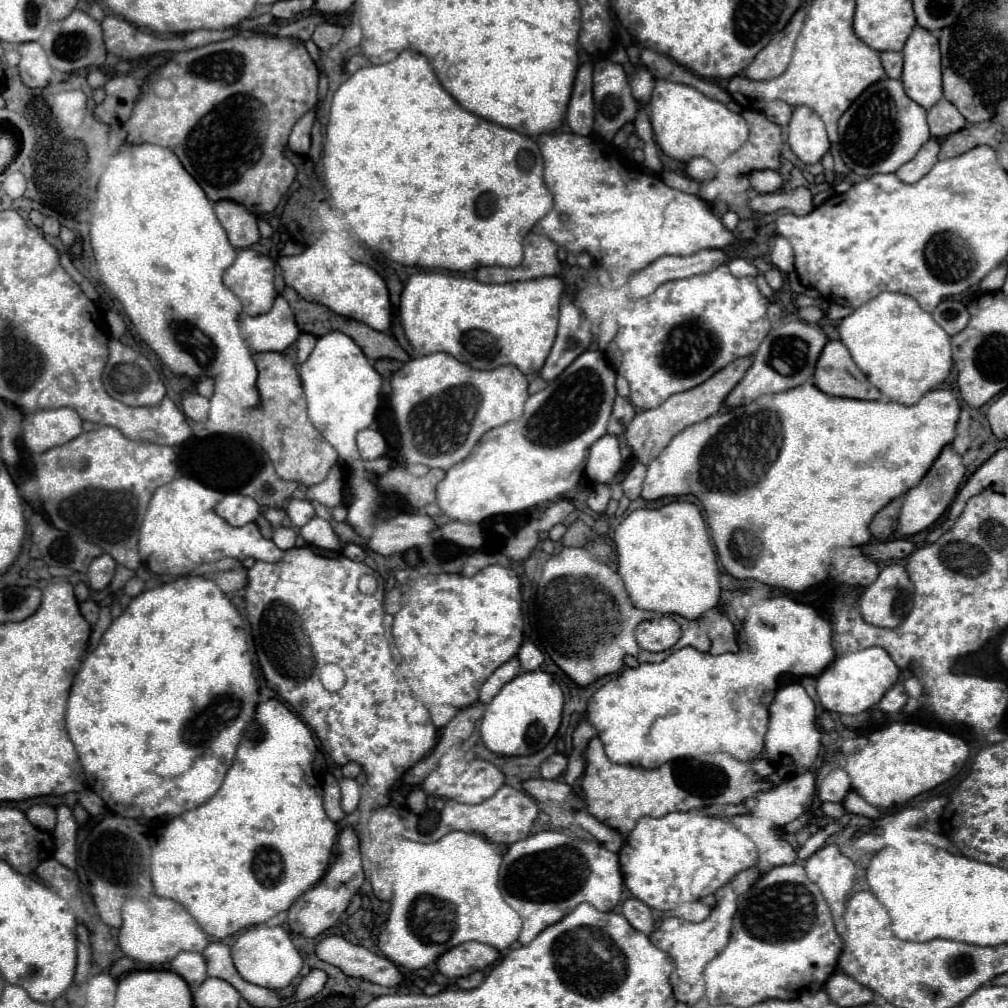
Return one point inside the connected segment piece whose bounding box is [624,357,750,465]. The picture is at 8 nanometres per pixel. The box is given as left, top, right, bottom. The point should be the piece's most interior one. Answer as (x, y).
(650, 431)

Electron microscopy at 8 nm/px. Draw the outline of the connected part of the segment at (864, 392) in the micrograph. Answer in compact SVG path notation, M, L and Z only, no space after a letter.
M828 341L824 347L816 373L814 385L832 397L852 399L880 399L880 391L866 381L866 375L854 365L850 351L842 341Z

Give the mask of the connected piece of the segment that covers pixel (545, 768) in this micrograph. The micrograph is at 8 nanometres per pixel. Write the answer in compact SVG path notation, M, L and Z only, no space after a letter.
M560 753L548 757L542 765L540 765L540 775L544 779L558 779L564 771L566 771L566 765L568 765L568 759Z

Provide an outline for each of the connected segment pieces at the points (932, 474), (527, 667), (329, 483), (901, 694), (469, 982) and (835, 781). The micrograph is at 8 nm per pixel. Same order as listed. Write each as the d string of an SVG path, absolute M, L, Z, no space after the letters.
M950 445L944 447L940 457L934 461L930 471L922 479L922 483L918 487L912 487L906 493L904 505L902 505L900 517L898 517L900 533L902 535L916 535L916 533L928 529L946 511L946 507L952 503L952 499L956 497L956 491L960 489L960 483L962 483L964 475L966 475L966 469L964 469L964 465L960 461L960 455Z
M526 641L526 643L520 647L520 651L518 651L518 661L520 661L522 671L534 671L534 669L538 669L538 667L542 665L544 655L534 647L534 643Z
M336 465L336 467L332 467L332 471L328 473L328 477L322 483L308 489L306 499L318 501L324 507L332 509L342 503L342 487L344 487L344 469L340 465Z
M896 683L882 699L880 699L880 703L878 703L878 707L880 707L880 711L884 711L884 713L898 713L904 705L906 705L906 701L908 701L908 695L906 695L906 689L904 689L904 685L902 683Z
M476 971L476 973L468 975L468 977L460 977L458 979L458 987L460 989L476 989L482 981L484 981L484 973L482 971Z
M834 769L832 773L828 773L818 787L818 799L824 801L832 801L832 803L842 803L846 793L850 791L850 777L844 769Z

